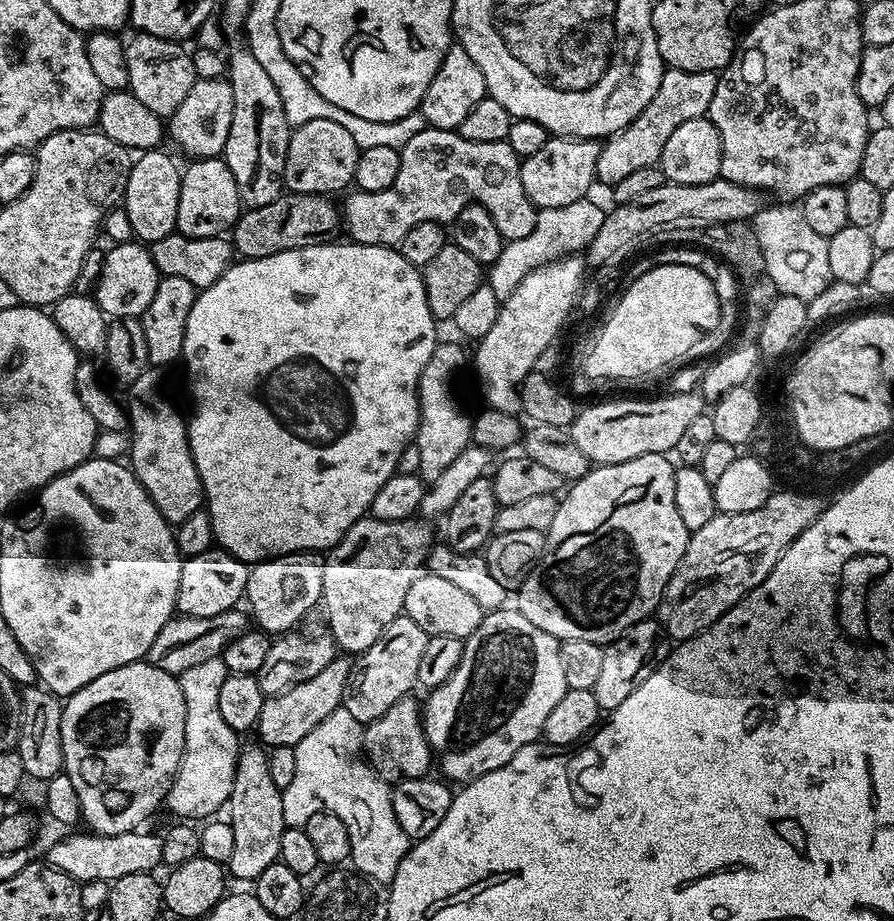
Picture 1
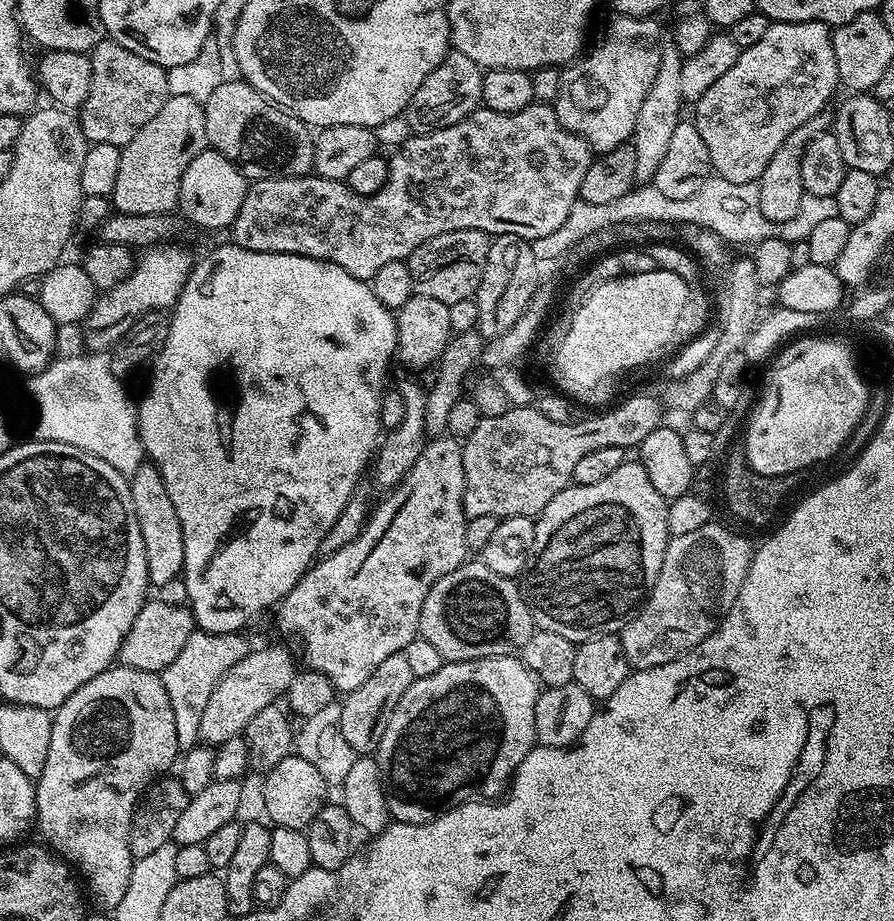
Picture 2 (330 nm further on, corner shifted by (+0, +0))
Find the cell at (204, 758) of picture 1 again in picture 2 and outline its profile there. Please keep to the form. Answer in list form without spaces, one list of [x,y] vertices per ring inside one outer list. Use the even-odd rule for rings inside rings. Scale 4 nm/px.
[[[193,630],[190,638],[186,638],[186,646],[178,653],[178,658],[170,662],[162,673],[166,686],[166,695],[170,697],[170,707],[174,709],[174,730],[178,734],[181,749],[187,750],[197,743],[200,737],[198,725],[202,723],[202,710],[206,710],[206,701],[214,694],[214,686],[246,654],[250,651],[250,643],[240,632],[230,634],[210,634]]]

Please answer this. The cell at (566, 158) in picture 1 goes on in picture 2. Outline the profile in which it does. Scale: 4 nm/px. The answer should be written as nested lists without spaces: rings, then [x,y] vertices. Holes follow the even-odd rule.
[[[619,14],[611,18],[604,41],[589,47],[582,58],[573,60],[561,71],[558,98],[554,102],[558,122],[570,134],[578,134],[596,154],[631,141],[638,109],[658,75],[662,47],[655,19]]]

